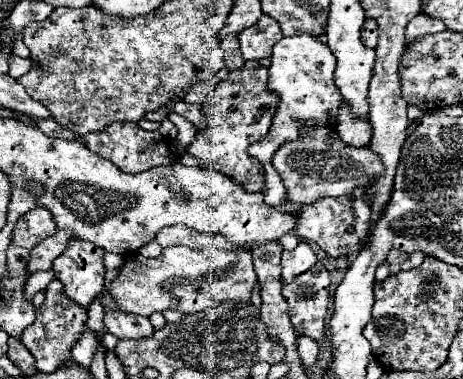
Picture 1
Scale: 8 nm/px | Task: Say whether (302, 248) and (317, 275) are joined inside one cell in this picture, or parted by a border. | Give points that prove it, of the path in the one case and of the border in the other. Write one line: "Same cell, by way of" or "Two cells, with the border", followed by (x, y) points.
Two cells, with the border (282, 282), (294, 281), (295, 277), (305, 273), (305, 271), (309, 271), (318, 261)

